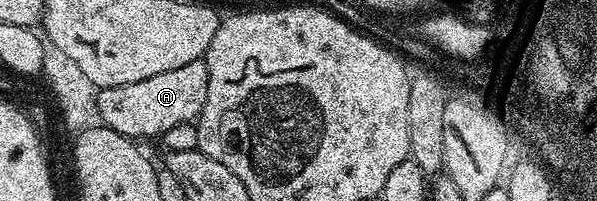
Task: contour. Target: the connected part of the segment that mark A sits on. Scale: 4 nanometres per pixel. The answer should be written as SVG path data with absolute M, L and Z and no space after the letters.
M200 59L185 63L185 67L176 67L173 71L161 71L161 75L149 75L149 79L141 79L137 83L99 89L96 101L102 124L108 129L132 139L159 139L165 131L169 131L169 127L177 127L177 123L194 122L205 107L208 91L207 62Z

